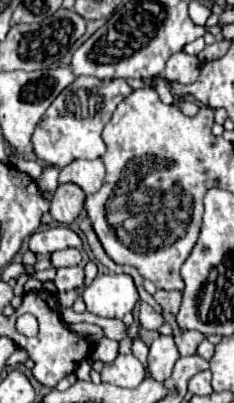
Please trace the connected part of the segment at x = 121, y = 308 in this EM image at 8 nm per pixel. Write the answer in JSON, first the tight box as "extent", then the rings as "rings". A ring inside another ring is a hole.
{"extent":[82,273,138,317],"rings":[[[126,273],[98,275],[90,287],[84,289],[82,299],[86,309],[100,317],[124,317],[138,303],[138,289]]]}

